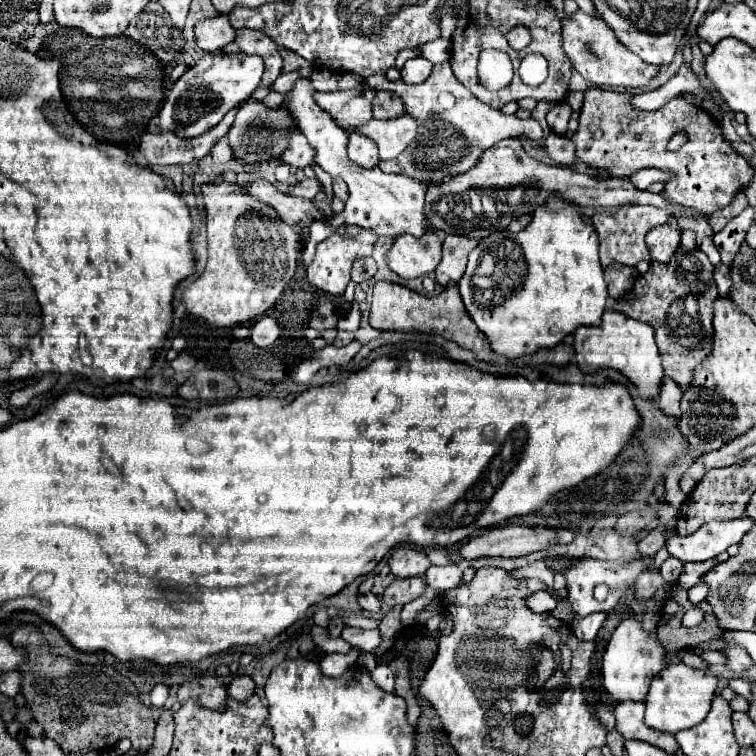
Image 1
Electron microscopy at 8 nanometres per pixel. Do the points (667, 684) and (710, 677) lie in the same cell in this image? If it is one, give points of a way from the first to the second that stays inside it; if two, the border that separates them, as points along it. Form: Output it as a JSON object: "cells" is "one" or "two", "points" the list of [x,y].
{"cells":"one","points":[[689,683]]}

